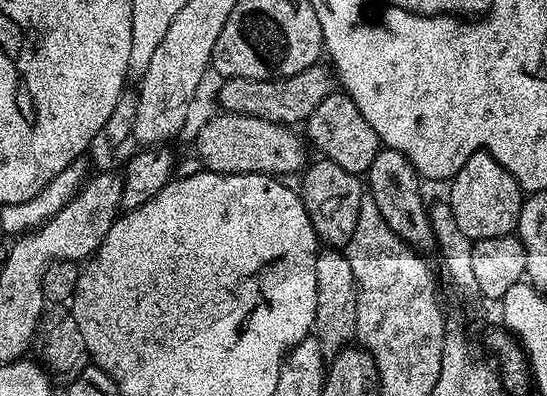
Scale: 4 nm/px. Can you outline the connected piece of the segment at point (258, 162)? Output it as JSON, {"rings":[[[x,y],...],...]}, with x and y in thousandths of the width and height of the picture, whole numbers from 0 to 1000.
{"rings":[[[400,285],[380,301],[358,341],[358,381],[375,424],[408,442],[495,442],[527,447],[554,434],[565,409],[558,354],[539,341],[532,318],[479,306],[455,290]]]}

